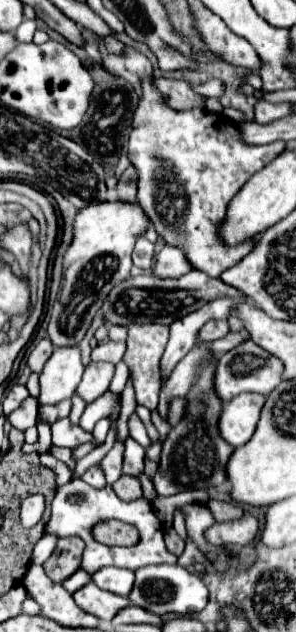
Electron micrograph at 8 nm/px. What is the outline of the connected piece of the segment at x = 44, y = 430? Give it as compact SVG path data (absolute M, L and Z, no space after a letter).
M37 421L37 428L40 428L38 430L39 437L37 443L33 445L28 445L27 443L24 443L23 445L23 451L24 452L38 452L39 454L48 452L50 447L52 446L51 441L51 431L50 427L46 423L38 422Z

